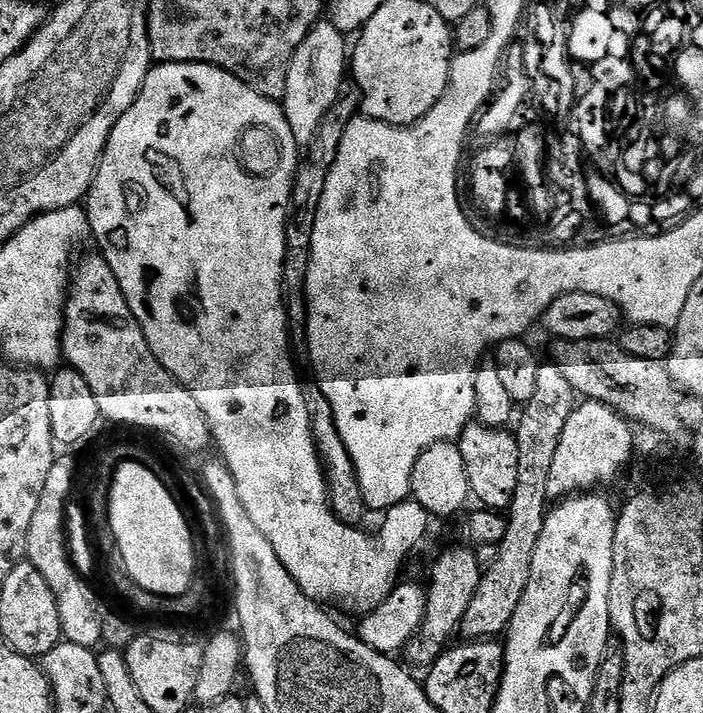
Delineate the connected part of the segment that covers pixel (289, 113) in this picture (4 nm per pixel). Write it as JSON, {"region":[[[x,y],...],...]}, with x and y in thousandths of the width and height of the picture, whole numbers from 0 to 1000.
{"region":[[[452,32],[441,48],[435,48],[430,65],[424,65],[413,87],[401,150],[422,203],[435,205],[444,198],[458,165],[472,156],[475,143],[484,135],[484,123],[492,115],[492,91],[498,84],[498,67],[489,63],[489,56],[491,46]]]}

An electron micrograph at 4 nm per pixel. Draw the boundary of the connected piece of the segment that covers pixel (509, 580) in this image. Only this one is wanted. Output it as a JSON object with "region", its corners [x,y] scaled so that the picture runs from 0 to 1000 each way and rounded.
{"region":[[[784,508],[770,509],[760,558],[754,558],[754,564],[744,568],[731,595],[737,626],[737,682],[731,682],[728,711],[721,725],[723,742],[717,757],[710,763],[707,785],[684,806],[683,820],[659,864],[654,886],[657,892],[661,891],[661,896],[710,893],[708,889],[713,891],[721,882],[730,861],[737,856],[737,844],[748,827],[748,816],[754,816],[760,766],[765,766],[765,755],[771,755],[774,728],[782,717],[777,687],[782,670],[782,652],[788,648],[799,603],[805,603],[805,586],[811,586],[821,565],[819,550],[811,541],[811,536],[805,536],[799,519],[794,519],[794,513]]]}

